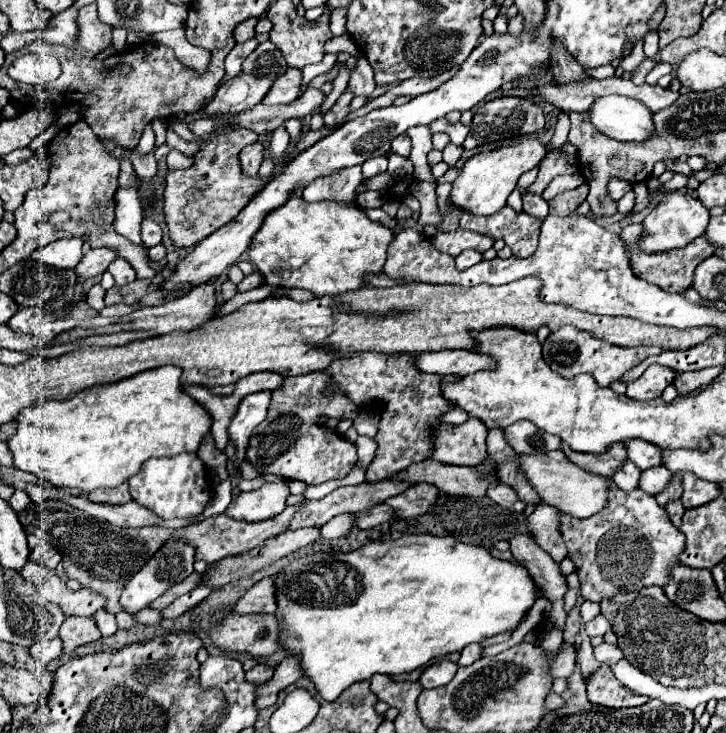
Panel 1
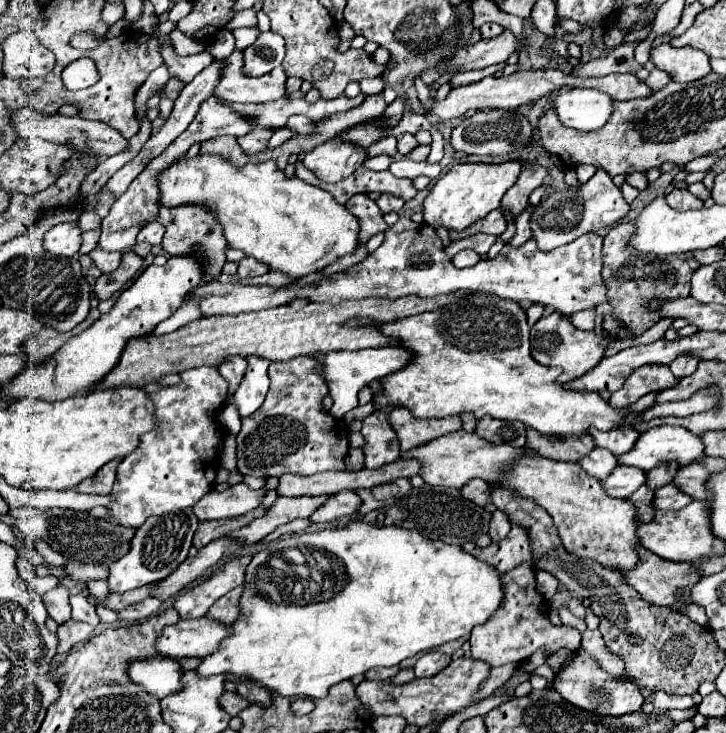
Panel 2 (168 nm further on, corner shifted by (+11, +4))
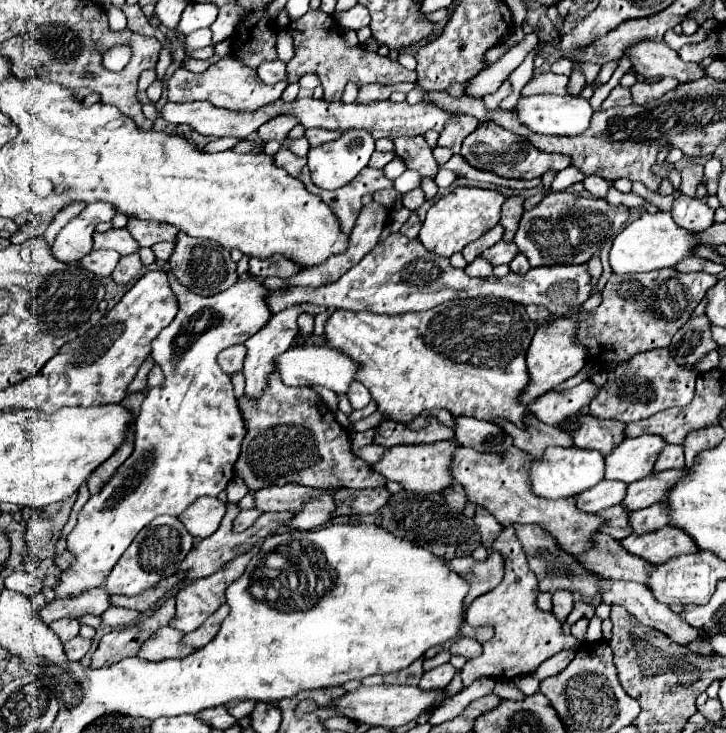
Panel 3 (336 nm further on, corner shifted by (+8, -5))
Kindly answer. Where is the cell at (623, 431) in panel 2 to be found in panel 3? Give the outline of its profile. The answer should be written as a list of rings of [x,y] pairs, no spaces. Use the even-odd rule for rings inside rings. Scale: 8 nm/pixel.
[[[575,415],[571,419],[581,423],[577,433],[571,433],[575,445],[581,449],[597,449],[607,455],[625,439],[625,425],[619,421],[597,419],[591,415]]]

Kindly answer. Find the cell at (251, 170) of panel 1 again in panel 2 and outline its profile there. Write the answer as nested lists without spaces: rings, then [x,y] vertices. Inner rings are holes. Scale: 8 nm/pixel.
[[[256,126],[252,128],[252,132],[244,134],[242,138],[238,138],[238,144],[242,146],[242,150],[246,154],[256,154],[260,152],[262,148],[268,146],[268,140],[270,136],[274,134],[274,128],[264,128],[264,126]]]

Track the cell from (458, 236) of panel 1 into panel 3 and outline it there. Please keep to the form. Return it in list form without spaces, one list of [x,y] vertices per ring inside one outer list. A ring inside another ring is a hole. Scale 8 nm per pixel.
[[[499,241],[497,245],[493,245],[487,251],[483,251],[479,257],[487,259],[491,265],[501,265],[501,263],[511,263],[511,257],[515,257],[515,255],[517,255],[515,243]]]

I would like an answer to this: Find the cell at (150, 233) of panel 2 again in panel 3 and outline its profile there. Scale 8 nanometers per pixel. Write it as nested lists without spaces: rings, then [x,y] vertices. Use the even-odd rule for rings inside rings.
[[[165,241],[165,243],[155,243],[151,249],[153,249],[153,253],[155,253],[155,257],[157,257],[159,261],[167,261],[169,255],[171,255],[171,251],[173,251],[173,243],[169,243],[169,241]]]

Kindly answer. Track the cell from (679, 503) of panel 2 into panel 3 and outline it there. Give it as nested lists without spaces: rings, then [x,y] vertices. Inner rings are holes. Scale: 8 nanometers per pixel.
[[[655,503],[651,507],[633,511],[629,515],[629,521],[633,525],[633,533],[649,533],[649,531],[655,531],[655,529],[669,525],[671,509],[667,509],[665,503]]]

